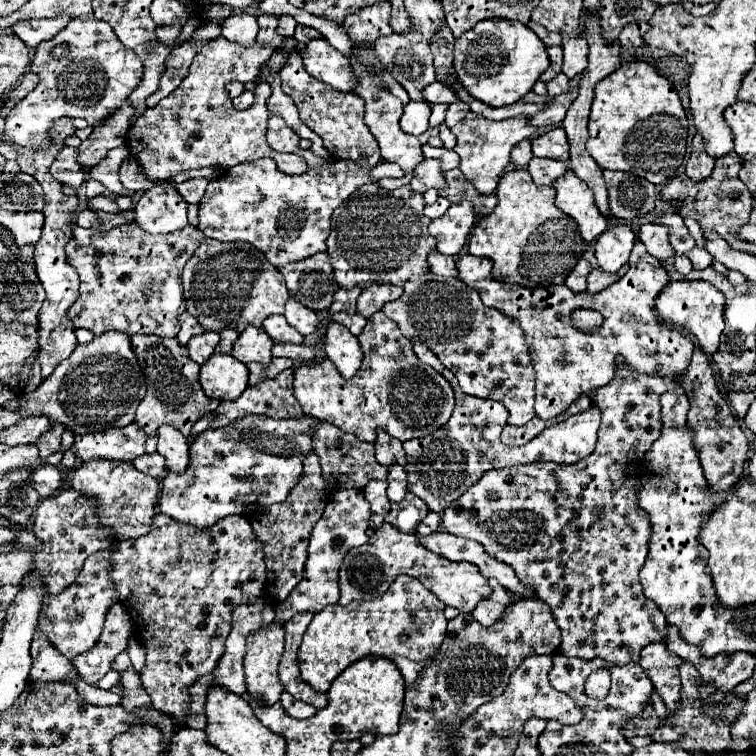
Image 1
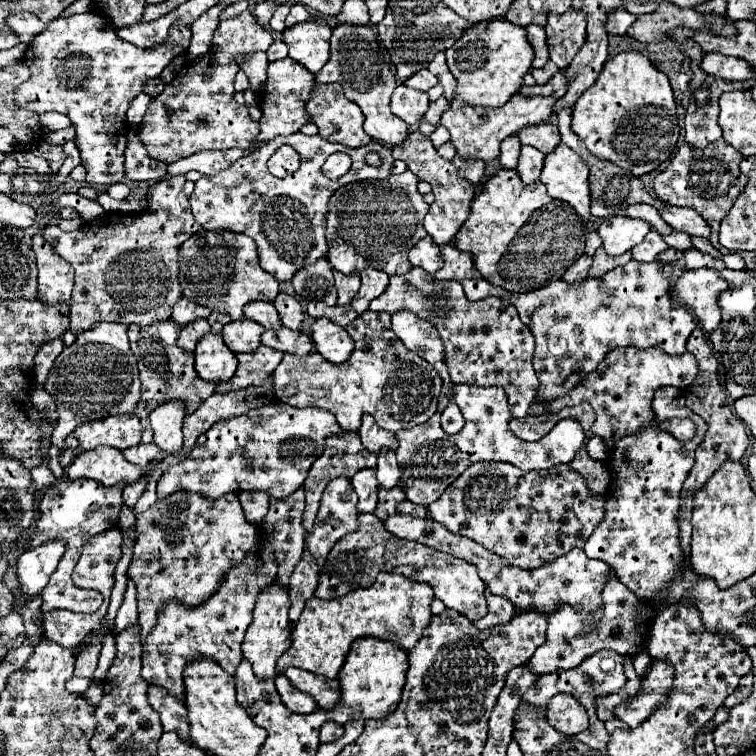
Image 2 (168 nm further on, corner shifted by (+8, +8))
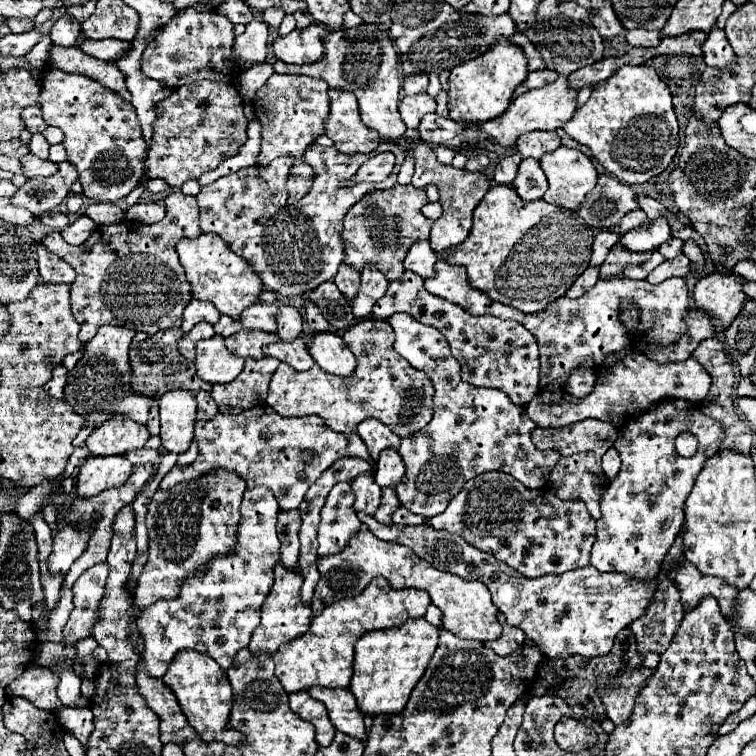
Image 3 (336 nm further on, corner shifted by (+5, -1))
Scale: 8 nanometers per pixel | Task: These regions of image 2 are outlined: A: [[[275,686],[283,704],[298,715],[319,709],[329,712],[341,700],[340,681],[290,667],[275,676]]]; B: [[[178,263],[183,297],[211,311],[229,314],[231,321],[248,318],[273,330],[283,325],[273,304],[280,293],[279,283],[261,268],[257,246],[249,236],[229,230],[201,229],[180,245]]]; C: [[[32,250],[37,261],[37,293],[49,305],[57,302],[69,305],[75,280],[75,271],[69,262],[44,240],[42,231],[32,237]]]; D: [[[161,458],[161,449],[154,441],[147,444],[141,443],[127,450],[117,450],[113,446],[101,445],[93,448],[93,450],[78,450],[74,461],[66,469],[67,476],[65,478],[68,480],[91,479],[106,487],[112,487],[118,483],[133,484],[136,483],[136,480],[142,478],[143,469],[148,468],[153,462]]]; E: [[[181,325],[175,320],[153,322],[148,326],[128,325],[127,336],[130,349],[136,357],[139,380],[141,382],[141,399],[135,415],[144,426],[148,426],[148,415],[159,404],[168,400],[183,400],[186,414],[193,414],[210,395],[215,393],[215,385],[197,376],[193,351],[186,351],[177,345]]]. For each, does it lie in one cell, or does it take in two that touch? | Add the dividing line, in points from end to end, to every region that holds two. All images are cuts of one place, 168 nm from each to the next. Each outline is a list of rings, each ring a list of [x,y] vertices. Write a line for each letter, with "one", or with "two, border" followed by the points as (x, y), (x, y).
A: two, border (283, 674), (295, 687), (307, 693), (317, 703), (319, 708)
B: two, border (272, 302), (265, 300), (250, 301), (242, 309), (243, 317)
C: one
D: two, border (123, 450), (122, 453), (132, 463), (142, 469)
E: one

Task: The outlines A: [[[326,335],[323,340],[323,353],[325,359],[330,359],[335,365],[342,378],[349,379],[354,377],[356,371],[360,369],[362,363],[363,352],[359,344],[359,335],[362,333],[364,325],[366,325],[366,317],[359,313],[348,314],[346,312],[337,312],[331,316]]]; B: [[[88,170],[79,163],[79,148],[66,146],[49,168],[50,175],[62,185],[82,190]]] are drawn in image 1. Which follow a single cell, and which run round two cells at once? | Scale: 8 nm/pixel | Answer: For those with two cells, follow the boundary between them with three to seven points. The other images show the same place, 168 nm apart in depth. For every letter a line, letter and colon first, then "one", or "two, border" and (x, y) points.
A: two, border (331, 320), (343, 323), (358, 337)
B: one

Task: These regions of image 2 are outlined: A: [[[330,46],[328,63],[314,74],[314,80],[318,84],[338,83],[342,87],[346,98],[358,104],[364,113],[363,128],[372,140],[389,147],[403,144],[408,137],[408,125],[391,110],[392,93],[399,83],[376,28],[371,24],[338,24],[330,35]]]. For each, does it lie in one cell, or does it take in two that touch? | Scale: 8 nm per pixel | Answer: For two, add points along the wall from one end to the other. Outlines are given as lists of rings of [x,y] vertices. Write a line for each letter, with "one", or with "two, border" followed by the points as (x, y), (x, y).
A: one

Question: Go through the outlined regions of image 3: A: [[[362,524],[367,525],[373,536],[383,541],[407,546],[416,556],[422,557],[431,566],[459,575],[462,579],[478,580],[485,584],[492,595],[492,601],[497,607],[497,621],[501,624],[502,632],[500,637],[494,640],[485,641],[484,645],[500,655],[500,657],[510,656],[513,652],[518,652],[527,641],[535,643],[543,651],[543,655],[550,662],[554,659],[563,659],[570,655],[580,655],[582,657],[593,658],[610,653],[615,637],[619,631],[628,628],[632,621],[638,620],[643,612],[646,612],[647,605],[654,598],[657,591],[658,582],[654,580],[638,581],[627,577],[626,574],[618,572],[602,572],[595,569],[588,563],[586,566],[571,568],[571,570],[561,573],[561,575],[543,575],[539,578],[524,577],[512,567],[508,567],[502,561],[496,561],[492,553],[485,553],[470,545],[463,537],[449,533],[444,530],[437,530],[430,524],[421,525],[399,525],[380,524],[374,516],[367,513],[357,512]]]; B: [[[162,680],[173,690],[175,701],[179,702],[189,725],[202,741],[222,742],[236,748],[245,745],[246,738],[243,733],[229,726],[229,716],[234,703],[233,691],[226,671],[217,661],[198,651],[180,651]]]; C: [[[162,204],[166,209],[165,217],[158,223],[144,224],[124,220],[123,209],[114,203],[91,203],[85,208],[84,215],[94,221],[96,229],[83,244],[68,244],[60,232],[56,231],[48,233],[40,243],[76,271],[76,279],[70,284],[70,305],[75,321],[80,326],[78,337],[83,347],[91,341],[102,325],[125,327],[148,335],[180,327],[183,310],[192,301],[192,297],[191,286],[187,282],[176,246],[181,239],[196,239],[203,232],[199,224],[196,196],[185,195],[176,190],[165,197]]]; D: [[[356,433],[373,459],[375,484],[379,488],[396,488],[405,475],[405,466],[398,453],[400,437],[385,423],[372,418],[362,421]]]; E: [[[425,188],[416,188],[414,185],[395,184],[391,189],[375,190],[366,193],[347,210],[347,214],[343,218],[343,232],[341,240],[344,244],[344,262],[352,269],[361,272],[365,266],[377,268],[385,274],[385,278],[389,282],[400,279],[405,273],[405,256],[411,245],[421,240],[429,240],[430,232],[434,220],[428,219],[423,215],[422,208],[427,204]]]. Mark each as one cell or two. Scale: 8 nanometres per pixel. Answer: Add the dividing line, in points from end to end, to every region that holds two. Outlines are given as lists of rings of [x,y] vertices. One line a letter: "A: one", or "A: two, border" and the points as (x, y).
A: two, border (498, 612), (508, 622), (518, 626), (527, 640)
B: one
C: two, border (123, 220), (113, 224), (96, 226)
D: two, border (397, 451), (393, 448), (386, 448), (374, 463)
E: one

